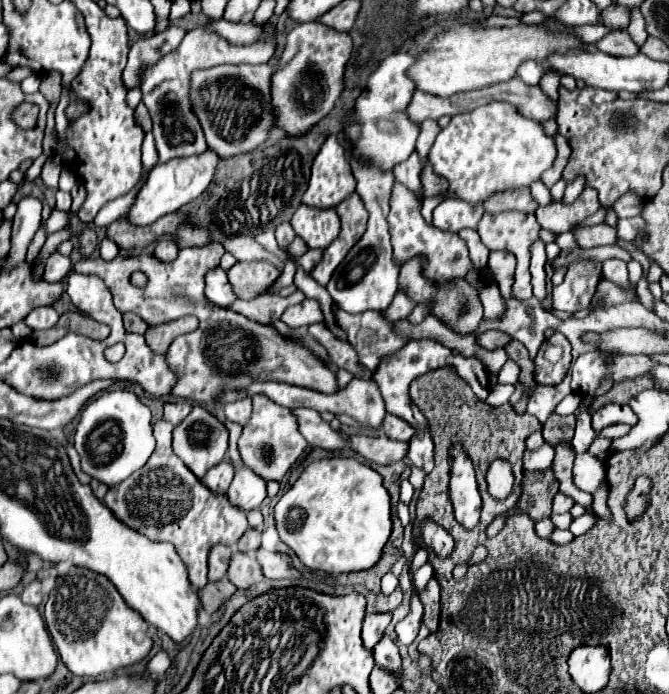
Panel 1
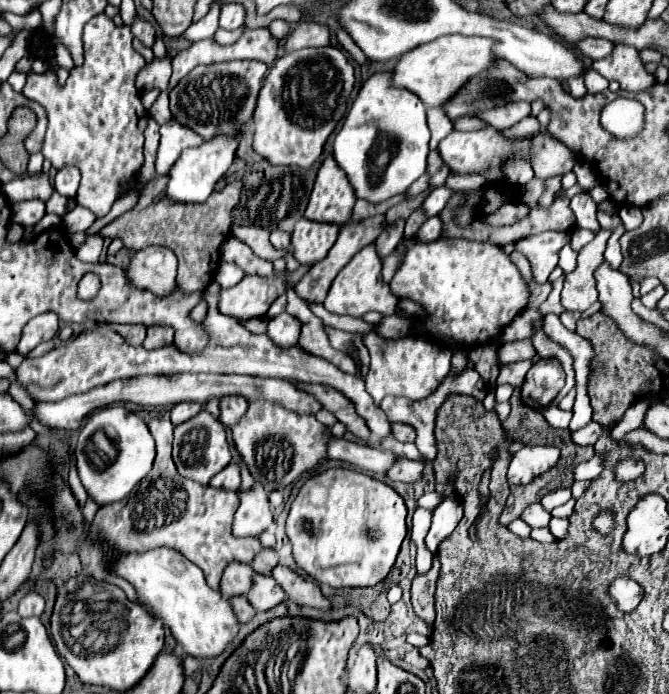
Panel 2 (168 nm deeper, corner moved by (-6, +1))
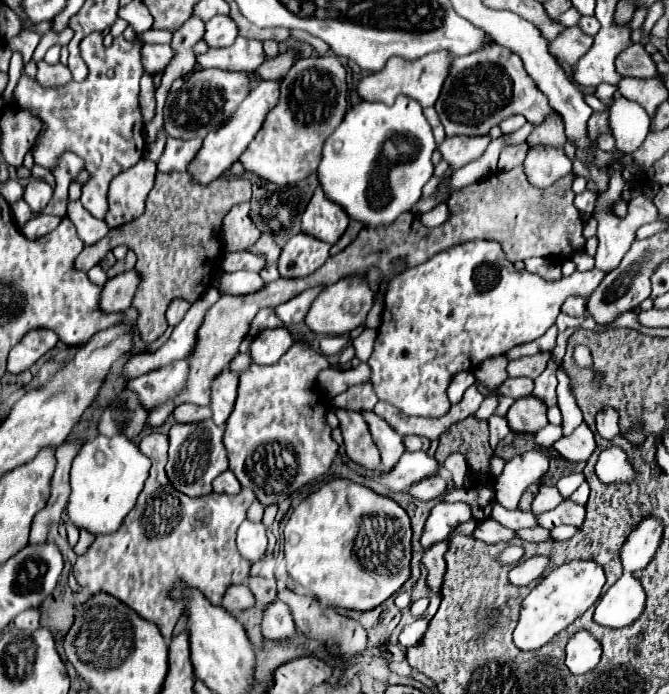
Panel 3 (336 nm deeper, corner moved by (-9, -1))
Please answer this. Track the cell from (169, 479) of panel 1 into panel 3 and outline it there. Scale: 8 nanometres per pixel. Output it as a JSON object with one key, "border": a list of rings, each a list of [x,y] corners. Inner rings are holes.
{"border":[[[159,430],[147,434],[139,442],[139,450],[147,458],[151,458],[151,474],[145,482],[145,488],[139,494],[135,508],[129,512],[129,516],[125,518],[119,532],[115,532],[111,536],[97,536],[93,546],[87,550],[87,554],[77,558],[77,562],[73,566],[73,574],[75,574],[77,584],[87,588],[91,596],[105,592],[113,598],[119,598],[131,610],[135,610],[141,618],[145,618],[147,622],[153,622],[159,628],[161,636],[169,642],[173,628],[183,614],[183,612],[175,612],[175,606],[183,606],[183,602],[175,600],[171,596],[177,582],[181,582],[181,586],[185,586],[185,588],[201,590],[201,594],[205,592],[205,598],[209,598],[215,606],[221,604],[221,598],[229,586],[247,582],[251,564],[243,562],[243,558],[239,556],[237,546],[235,546],[235,532],[237,532],[239,524],[245,520],[247,508],[255,500],[255,494],[253,494],[253,490],[243,488],[237,496],[211,492],[207,496],[187,498],[185,494],[173,490],[171,482],[165,476],[167,446],[169,446],[169,440]]]}

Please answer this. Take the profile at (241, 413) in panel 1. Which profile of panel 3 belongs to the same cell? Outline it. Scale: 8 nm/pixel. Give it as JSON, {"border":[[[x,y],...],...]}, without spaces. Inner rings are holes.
{"border":[[[223,370],[217,374],[217,378],[211,384],[211,410],[213,410],[213,420],[217,426],[225,426],[229,414],[233,412],[233,402],[237,398],[237,382],[239,376],[233,370]]]}

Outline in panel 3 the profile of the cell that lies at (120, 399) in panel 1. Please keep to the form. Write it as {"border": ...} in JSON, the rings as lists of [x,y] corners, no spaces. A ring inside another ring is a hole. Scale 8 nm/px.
{"border":[[[125,434],[113,438],[97,436],[87,440],[71,466],[71,494],[67,502],[69,522],[93,536],[115,534],[121,522],[133,510],[143,482],[149,476],[149,458]]]}

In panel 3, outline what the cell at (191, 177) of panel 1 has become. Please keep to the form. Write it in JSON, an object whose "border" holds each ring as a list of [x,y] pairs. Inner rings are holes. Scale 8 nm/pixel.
{"border":[[[281,78],[279,80],[267,80],[261,82],[259,86],[255,86],[249,92],[249,98],[245,98],[245,102],[241,102],[241,106],[235,110],[233,118],[227,118],[221,126],[217,126],[217,130],[211,130],[207,134],[207,138],[203,140],[203,148],[197,152],[195,160],[189,164],[189,174],[199,182],[199,184],[209,184],[213,180],[217,180],[233,162],[237,162],[237,158],[247,150],[247,146],[251,144],[251,140],[257,136],[257,132],[261,130],[267,112],[277,104],[279,98],[279,86],[281,86]]]}

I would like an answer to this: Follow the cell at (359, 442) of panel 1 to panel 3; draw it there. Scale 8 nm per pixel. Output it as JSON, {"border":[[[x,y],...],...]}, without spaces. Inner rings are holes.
{"border":[[[431,476],[431,478],[425,478],[425,480],[417,482],[417,484],[413,484],[409,488],[409,494],[415,496],[417,500],[427,502],[427,500],[435,500],[435,498],[443,496],[445,488],[447,488],[447,484],[445,484],[445,480],[441,476]]]}

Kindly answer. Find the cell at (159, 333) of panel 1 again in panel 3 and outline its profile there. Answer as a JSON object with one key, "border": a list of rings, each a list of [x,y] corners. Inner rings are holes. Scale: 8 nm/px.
{"border":[[[157,172],[155,176],[155,186],[149,192],[147,198],[147,208],[143,212],[143,216],[139,216],[137,220],[113,228],[109,230],[109,234],[99,240],[93,246],[85,246],[83,252],[75,258],[75,268],[89,272],[95,264],[99,264],[108,251],[111,251],[115,246],[125,244],[127,248],[133,248],[133,252],[137,254],[137,262],[135,264],[135,272],[141,276],[139,288],[135,292],[133,298],[133,306],[137,306],[139,310],[139,318],[137,318],[137,330],[143,338],[143,342],[151,344],[155,342],[159,336],[163,336],[163,332],[167,330],[166,310],[167,306],[175,300],[182,298],[193,304],[204,292],[207,286],[211,286],[211,274],[215,272],[215,264],[219,264],[221,258],[221,222],[225,218],[225,214],[231,210],[231,206],[241,204],[241,202],[249,202],[251,198],[251,184],[247,180],[241,178],[217,178],[207,186],[201,186],[197,182],[193,182],[193,178],[189,178],[187,172]]]}

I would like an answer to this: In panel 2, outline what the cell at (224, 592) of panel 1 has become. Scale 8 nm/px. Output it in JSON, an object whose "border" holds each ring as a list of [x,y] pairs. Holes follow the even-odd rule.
{"border":[[[234,596],[234,598],[230,598],[230,604],[232,604],[232,610],[240,622],[252,620],[254,608],[250,608],[250,602],[246,600],[246,596],[238,596],[238,598]]]}

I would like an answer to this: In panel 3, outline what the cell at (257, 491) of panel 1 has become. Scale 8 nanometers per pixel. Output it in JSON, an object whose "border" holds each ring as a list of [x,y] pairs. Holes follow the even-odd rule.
{"border":[[[245,520],[239,530],[237,530],[237,548],[239,548],[239,554],[255,564],[259,560],[265,558],[267,554],[267,536],[265,536],[267,528],[261,524],[261,522],[249,522]]]}

